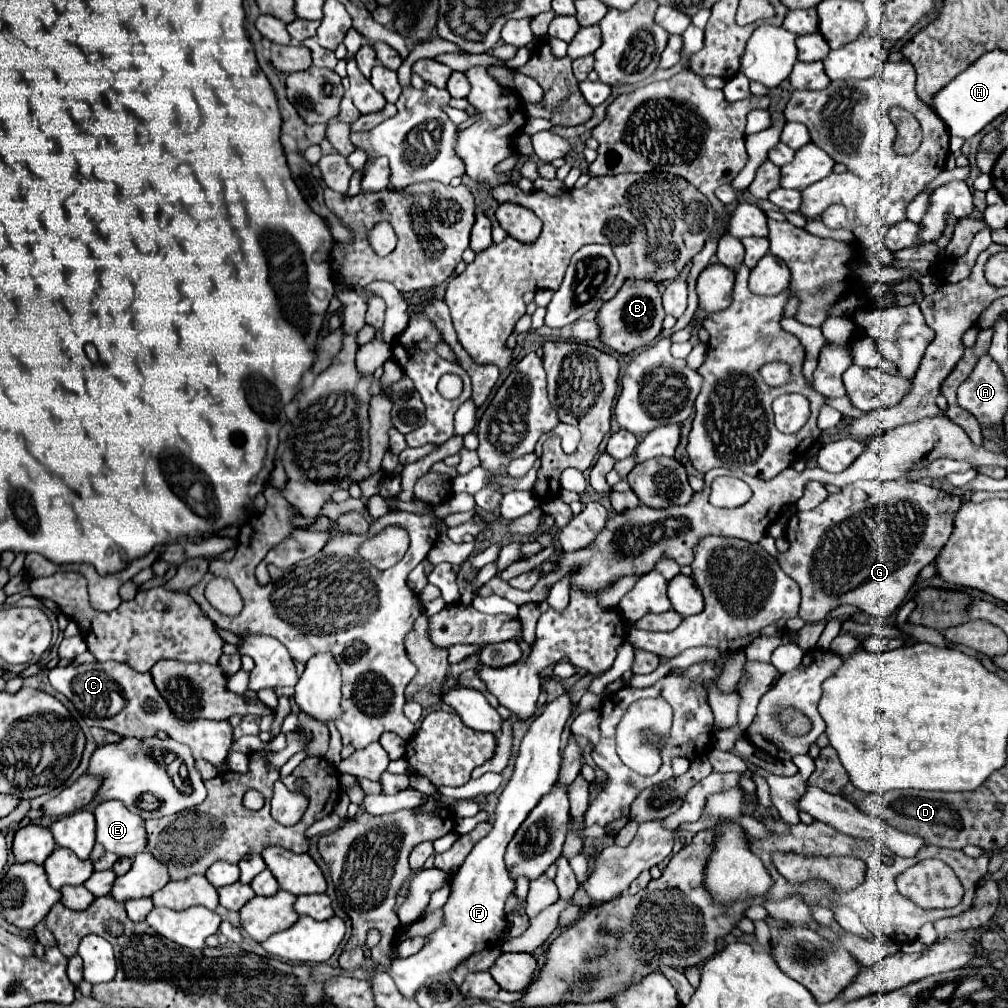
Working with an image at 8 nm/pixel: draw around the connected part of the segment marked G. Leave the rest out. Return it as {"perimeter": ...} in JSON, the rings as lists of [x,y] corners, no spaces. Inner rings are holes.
{"perimeter":[[[896,479],[896,481],[858,481],[854,485],[848,485],[844,487],[840,493],[836,495],[828,495],[818,507],[814,507],[812,511],[798,511],[796,513],[796,519],[794,515],[790,517],[790,523],[786,527],[786,539],[790,543],[790,549],[786,553],[780,553],[778,557],[778,563],[782,567],[782,571],[786,575],[790,575],[798,585],[800,585],[800,591],[802,591],[802,605],[800,605],[800,617],[806,621],[806,623],[814,623],[814,621],[822,621],[826,617],[828,611],[832,611],[834,607],[838,607],[840,603],[844,605],[854,605],[866,613],[870,613],[872,617],[876,619],[888,619],[904,601],[904,597],[908,595],[910,587],[914,585],[918,573],[938,557],[938,553],[942,551],[942,547],[948,543],[950,535],[952,535],[952,527],[954,527],[954,513],[960,509],[960,499],[946,493],[944,489],[938,489],[938,487],[930,487],[930,485],[924,485],[924,483],[918,483],[918,481],[908,481],[908,479]]]}

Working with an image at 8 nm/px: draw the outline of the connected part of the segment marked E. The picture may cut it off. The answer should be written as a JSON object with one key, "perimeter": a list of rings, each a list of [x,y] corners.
{"perimeter":[[[104,801],[94,809],[96,843],[118,857],[134,857],[146,849],[144,819],[130,813],[122,801]]]}

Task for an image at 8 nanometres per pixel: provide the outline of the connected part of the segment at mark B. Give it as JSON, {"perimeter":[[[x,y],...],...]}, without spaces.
{"perimeter":[[[628,279],[616,297],[606,301],[596,317],[602,335],[600,339],[612,347],[618,353],[630,353],[634,349],[646,347],[662,333],[662,321],[666,313],[662,307],[662,293],[658,289],[658,283],[654,281],[642,281],[642,279]]]}

